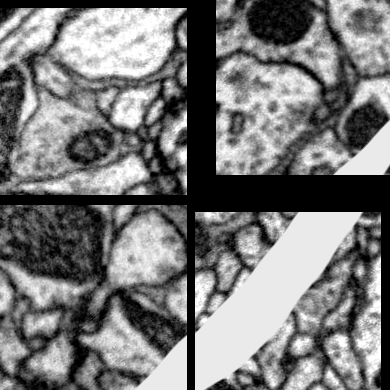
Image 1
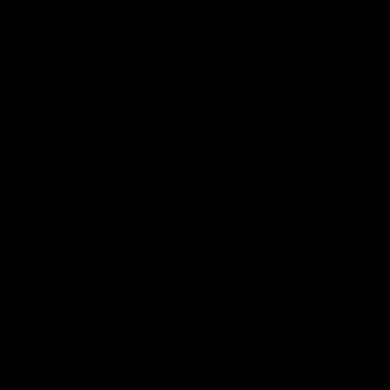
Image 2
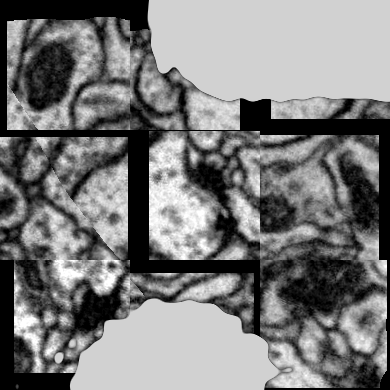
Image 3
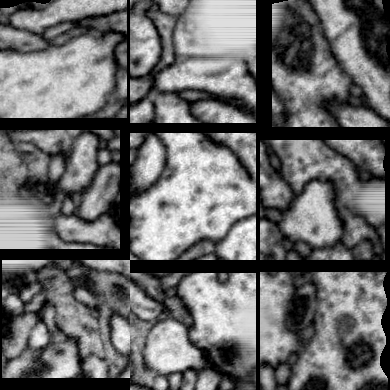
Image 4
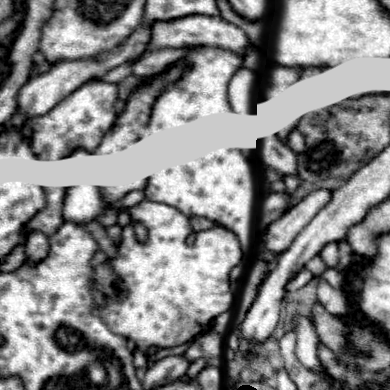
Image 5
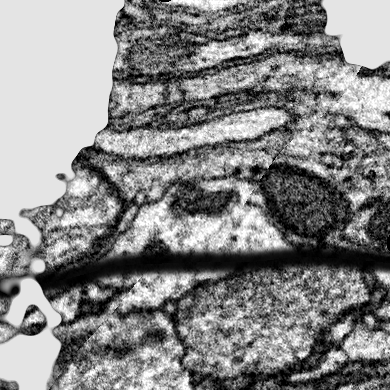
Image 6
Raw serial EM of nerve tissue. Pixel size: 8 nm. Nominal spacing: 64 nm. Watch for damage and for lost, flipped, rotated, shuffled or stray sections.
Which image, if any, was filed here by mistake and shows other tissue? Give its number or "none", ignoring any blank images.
6

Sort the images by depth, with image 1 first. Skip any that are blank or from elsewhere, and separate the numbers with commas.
1, 3, 4, 5

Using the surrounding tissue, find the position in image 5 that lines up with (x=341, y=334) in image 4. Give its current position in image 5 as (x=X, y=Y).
(x=78, y=317)

